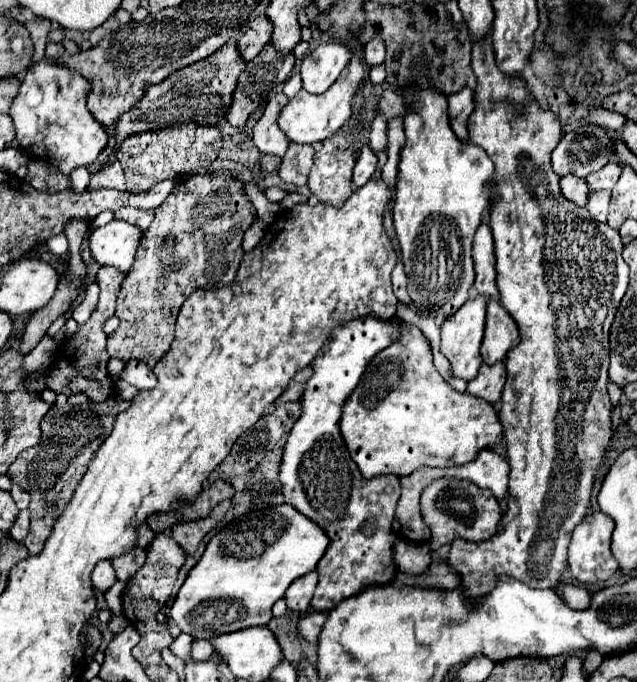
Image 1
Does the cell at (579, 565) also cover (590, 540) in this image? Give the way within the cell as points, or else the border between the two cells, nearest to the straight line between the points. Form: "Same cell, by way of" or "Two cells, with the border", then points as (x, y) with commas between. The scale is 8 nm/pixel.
Same cell, by way of (578, 559)

